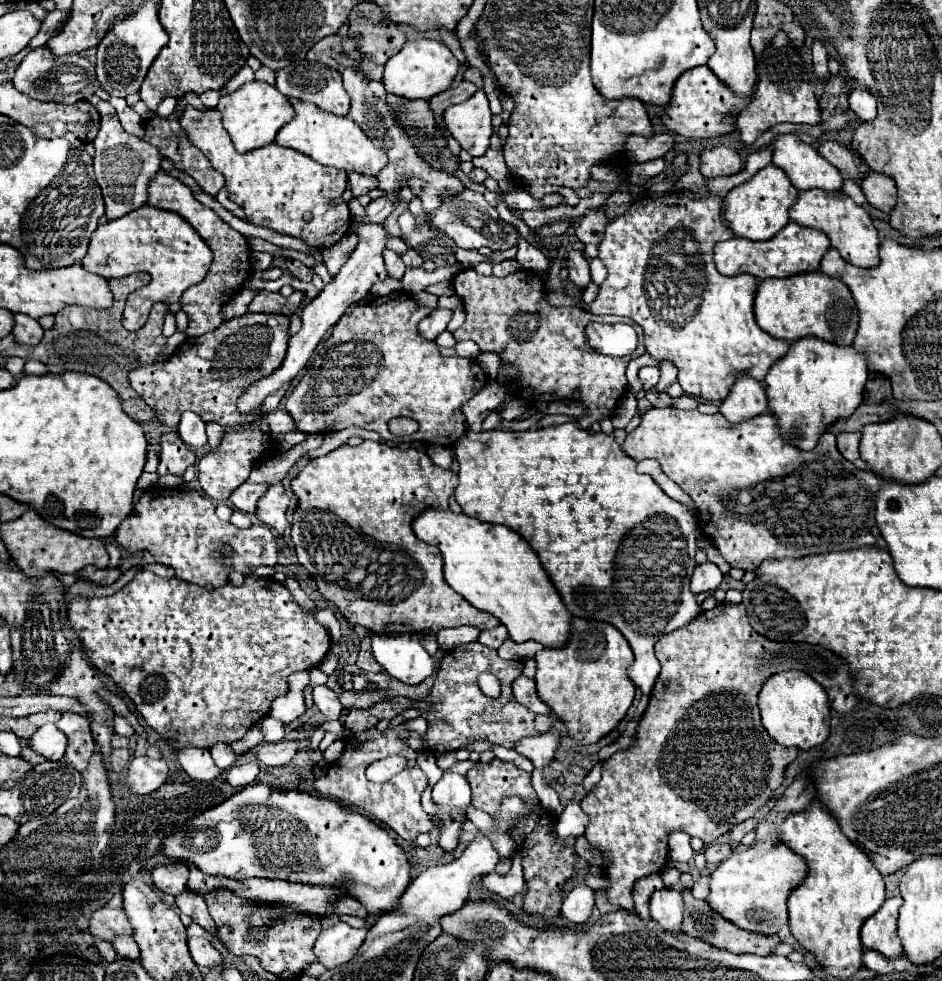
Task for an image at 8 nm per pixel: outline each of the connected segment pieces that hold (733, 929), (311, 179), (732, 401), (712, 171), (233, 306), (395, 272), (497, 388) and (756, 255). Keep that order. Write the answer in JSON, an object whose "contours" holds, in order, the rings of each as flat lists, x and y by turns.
{"contours":[[[683,888,681,890,683,894,683,924,681,924,681,930,689,936,695,936,695,938,701,938,717,948,723,948,723,950,729,950,733,954,757,954,757,956,767,956,771,954,771,950,775,948,775,944,779,942,779,936,759,936,759,934,753,934,753,932,747,932,743,928,737,928,735,924,731,924,729,920,725,920,721,914,717,914,707,902,703,900,697,900,693,898,691,890,689,888]],[[187,108,179,122,187,130,189,140,209,158,213,168,223,174,229,200,243,206,251,224,299,238,319,250,331,248,347,234,351,214,347,202,341,200,347,186,345,170,321,166,309,156,277,146,275,142,257,148,255,152,239,154,235,152,217,110,199,112,195,108]],[[739,378,731,390,731,394,719,406,719,412,731,424,739,424,751,420,767,410,767,396,761,382,751,378]],[[713,146,701,154,701,174,705,178,731,176,741,172,743,162,739,154,727,146]],[[243,288,241,292,235,294,235,298,231,298,225,306,223,306,223,314,227,316,227,320,235,318,235,316,243,316,251,304,251,300,259,294,259,290,251,290,251,288]],[[385,250,385,266,387,266,389,278,395,278,395,280,401,280,401,278,403,278,405,264,403,264,401,256,395,254,393,250]],[[489,380,471,400,461,406,461,412,467,418,467,428,473,432,481,430,481,422,505,400,505,384]],[[789,222,775,238,765,242,749,242,743,238,731,238,727,242,715,244,713,260,715,268,723,276,737,276,737,274,751,274,755,278,787,278,795,274,815,272,819,270,819,262,823,254,829,250,829,238,819,230,801,228,795,222]]]}

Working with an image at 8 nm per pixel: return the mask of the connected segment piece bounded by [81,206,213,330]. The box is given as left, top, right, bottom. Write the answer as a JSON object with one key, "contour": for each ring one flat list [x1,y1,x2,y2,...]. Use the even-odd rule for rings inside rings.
{"contour":[[143,206,135,212,129,212,129,216,99,226,91,236,89,250,81,266,87,272,99,274,107,280,127,276,139,270,151,274,151,284,131,293,125,304,123,326,127,330,139,330,145,326,153,304,179,302,181,294,189,286,205,280,211,260,213,256,207,244,181,216,175,216,175,212,163,212,157,208]]}

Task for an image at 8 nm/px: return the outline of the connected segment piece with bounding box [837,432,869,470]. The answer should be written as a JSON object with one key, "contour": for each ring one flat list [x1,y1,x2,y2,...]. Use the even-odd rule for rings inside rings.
{"contour":[[843,432,837,434,837,450,857,468,861,470,869,470,869,466,861,460,859,456,859,440,861,440,861,432]]}

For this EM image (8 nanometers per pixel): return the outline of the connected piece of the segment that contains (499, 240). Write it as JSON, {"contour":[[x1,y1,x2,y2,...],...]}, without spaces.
{"contour":[[465,190,459,196,443,200,441,208,431,214,431,222,435,228,443,230,449,238,453,238,459,248,475,248,477,250,481,246,487,246,491,250,509,250,519,244,517,228,503,222,499,218,497,210,485,202,483,194,473,192,473,190]]}

